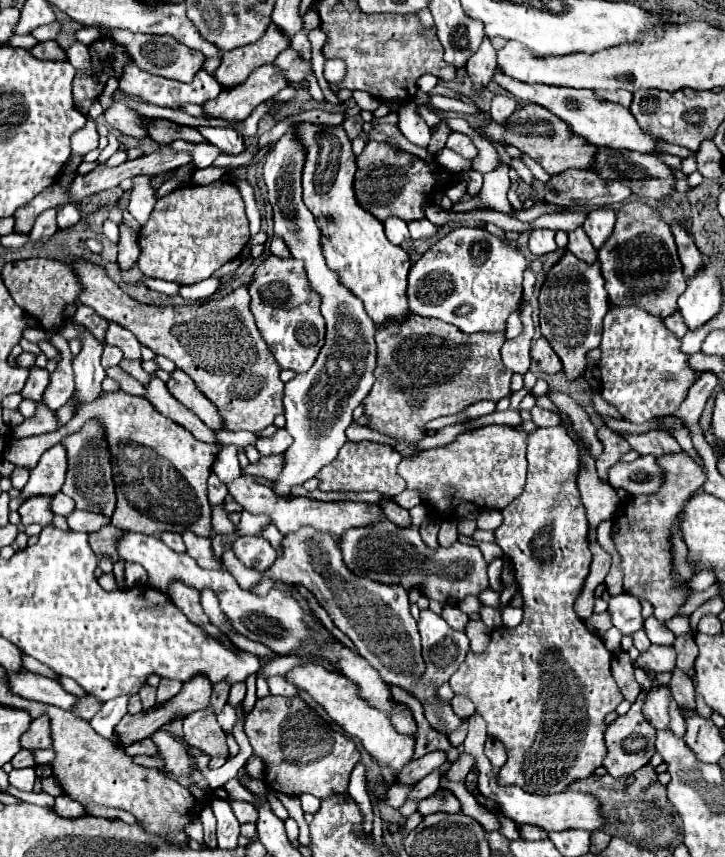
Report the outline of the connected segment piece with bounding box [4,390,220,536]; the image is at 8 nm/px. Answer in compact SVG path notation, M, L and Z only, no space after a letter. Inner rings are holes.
M122 390L116 394L102 394L98 402L82 406L82 410L78 410L66 426L42 436L12 440L4 450L4 458L16 466L34 468L38 458L48 448L56 446L62 436L80 430L82 424L90 418L98 418L106 426L108 444L114 458L118 502L110 522L116 528L154 536L162 534L164 530L178 534L192 530L198 536L212 534L212 506L206 496L206 480L220 446L198 442L186 428L158 414L158 410L146 398L136 398ZM142 452L154 452L158 456L142 456Z

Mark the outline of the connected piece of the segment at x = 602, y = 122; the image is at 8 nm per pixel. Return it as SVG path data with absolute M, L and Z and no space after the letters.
M496 70L494 82L498 82L508 92L512 92L516 96L516 100L524 100L524 102L544 106L546 110L550 110L552 114L562 118L574 130L574 134L586 138L590 144L594 144L598 148L632 150L632 152L640 152L640 154L662 154L662 148L660 148L662 138L642 130L628 108L624 108L620 104L614 104L614 102L606 102L606 100L598 98L592 90L574 90L574 88L542 86L542 84L530 86L530 84L514 82L512 78L506 78L502 74L502 70Z

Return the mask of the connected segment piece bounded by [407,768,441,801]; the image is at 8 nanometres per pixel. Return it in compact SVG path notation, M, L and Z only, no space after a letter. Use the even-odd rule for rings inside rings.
M439 768L425 776L408 794L407 800L421 801L434 794L440 788L441 774Z

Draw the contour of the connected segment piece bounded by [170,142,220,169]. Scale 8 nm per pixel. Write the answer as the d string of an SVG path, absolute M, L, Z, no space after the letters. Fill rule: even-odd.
M172 142L172 150L190 150L193 162L197 168L203 169L211 166L213 161L220 156L220 150L212 144L190 144L190 142Z

